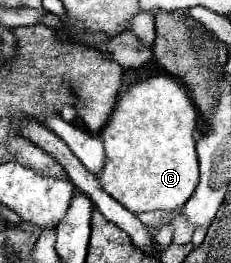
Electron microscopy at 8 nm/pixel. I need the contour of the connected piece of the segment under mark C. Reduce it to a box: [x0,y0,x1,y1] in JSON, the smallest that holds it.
[98,73,198,213]

